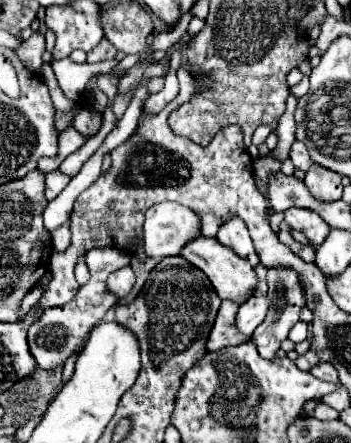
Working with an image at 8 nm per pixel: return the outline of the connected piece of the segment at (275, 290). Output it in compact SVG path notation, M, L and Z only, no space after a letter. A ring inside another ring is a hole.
M268 268L268 298L270 298L268 316L264 324L260 324L260 328L256 328L256 332L252 334L252 342L258 346L260 356L274 358L276 350L280 350L282 340L288 338L290 328L300 320L300 310L306 306L304 286L298 274L292 268Z

